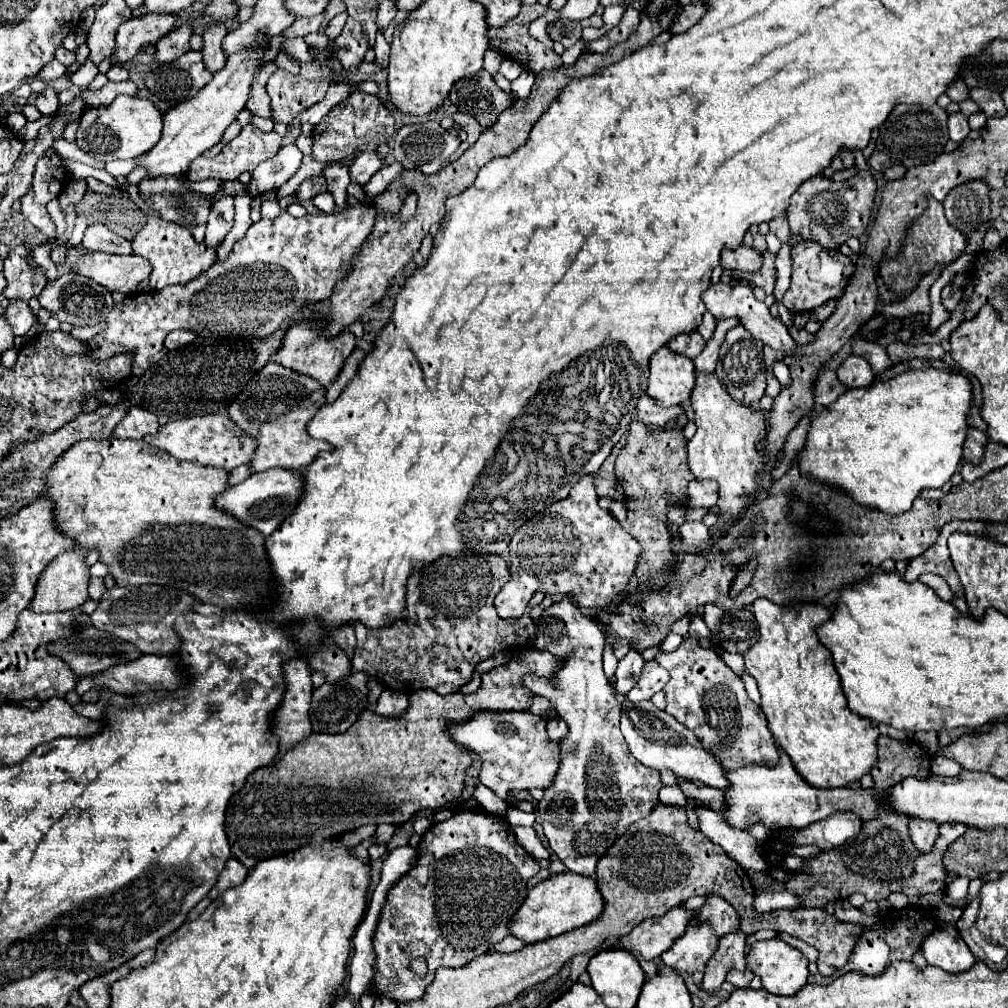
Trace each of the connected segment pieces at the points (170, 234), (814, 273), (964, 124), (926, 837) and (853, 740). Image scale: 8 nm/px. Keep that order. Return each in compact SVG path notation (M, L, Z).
M146 215L146 225L144 229L134 237L132 241L132 249L136 255L146 257L152 263L152 275L150 275L150 289L160 291L168 285L176 285L176 283L186 283L194 277L198 277L200 273L204 273L210 265L214 265L216 261L216 251L206 247L204 243L198 243L190 229L176 225L172 221L164 221L162 217L154 217L154 215Z
M804 241L792 247L792 283L784 293L784 307L790 309L790 313L804 313L824 305L830 299L838 299L844 293L852 273L854 263L846 255L840 251L826 251L814 241Z
M955 113L948 117L949 138L956 143L962 143L970 133L968 117L962 113Z
M910 819L910 839L918 851L930 853L936 837L938 837L938 823Z
M766 599L754 601L752 609L758 621L760 639L744 653L746 673L750 673L758 683L762 695L760 707L776 743L784 747L798 773L814 787L842 787L852 781L860 781L860 777L868 773L876 761L876 739L880 733L874 721L858 717L848 709L832 653L818 641L816 629L832 617L832 609L820 603L774 605Z

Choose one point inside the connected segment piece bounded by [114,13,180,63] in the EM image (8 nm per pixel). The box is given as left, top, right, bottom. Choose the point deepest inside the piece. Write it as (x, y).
(141, 31)

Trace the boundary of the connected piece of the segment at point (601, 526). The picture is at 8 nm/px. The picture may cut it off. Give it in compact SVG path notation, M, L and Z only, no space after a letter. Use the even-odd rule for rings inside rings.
M590 475L582 477L566 499L536 513L526 525L516 529L508 549L512 577L494 599L496 611L502 619L522 617L528 601L538 591L544 595L568 597L580 609L610 609L626 591L642 557L638 541L620 527L610 511L600 509Z

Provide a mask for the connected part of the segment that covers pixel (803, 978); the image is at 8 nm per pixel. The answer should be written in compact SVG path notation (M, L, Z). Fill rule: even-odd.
M782 939L758 941L746 955L746 967L762 979L762 987L774 995L794 995L808 981L808 959Z

